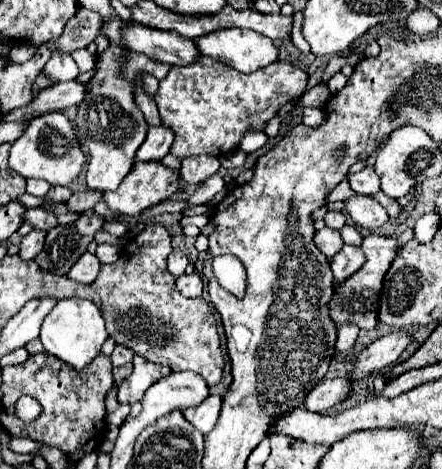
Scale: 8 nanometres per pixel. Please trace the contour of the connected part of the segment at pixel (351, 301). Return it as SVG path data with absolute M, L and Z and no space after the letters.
M404 230L400 236L396 238L388 238L388 236L380 236L380 234L370 234L364 238L364 254L366 254L366 262L364 266L350 276L344 284L340 284L330 300L330 316L336 322L336 326L346 324L356 324L358 328L374 328L378 324L378 296L382 290L382 280L392 264L392 260L396 258L398 250L412 238L412 230Z

